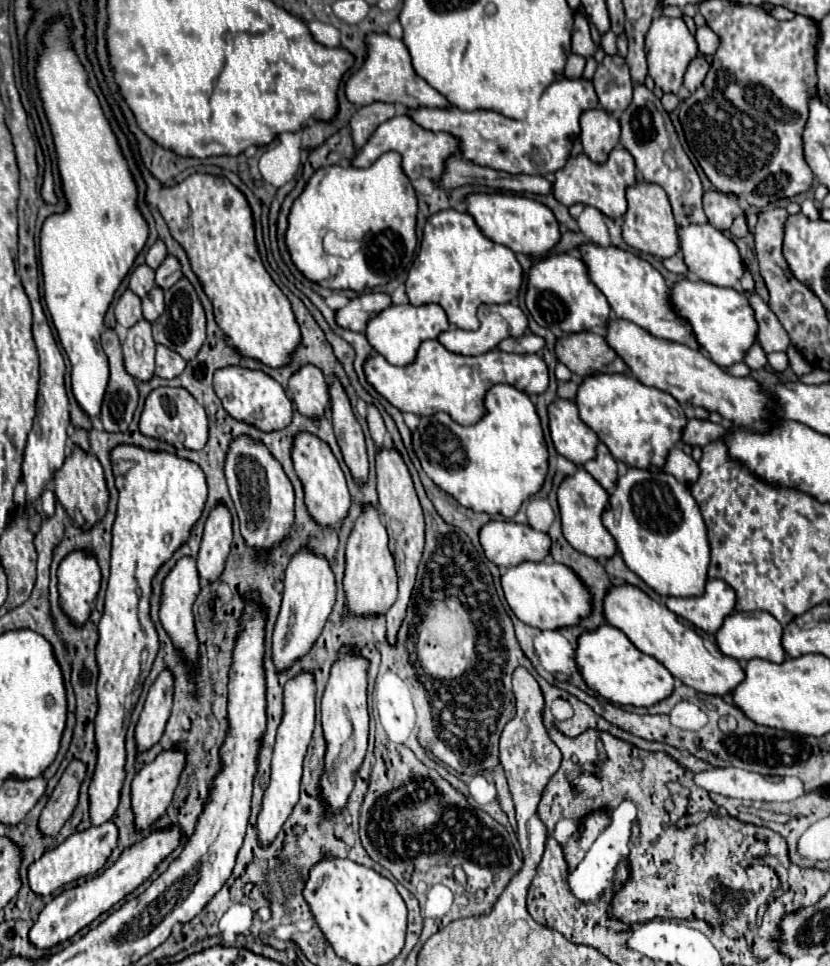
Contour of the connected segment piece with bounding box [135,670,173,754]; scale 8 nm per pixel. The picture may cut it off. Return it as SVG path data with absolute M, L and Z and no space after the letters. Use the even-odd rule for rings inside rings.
M165 670L151 686L143 712L137 722L137 728L135 728L137 754L147 752L163 736L167 718L171 714L171 700L173 700L173 678L171 678L171 672Z

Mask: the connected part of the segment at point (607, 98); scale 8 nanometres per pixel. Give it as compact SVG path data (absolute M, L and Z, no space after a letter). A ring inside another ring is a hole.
M605 56L595 72L595 90L599 104L609 114L621 114L631 104L633 84L629 78L629 66L621 56Z

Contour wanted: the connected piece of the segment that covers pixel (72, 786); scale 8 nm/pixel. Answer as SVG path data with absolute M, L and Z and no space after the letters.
M73 760L59 784L55 786L53 794L49 796L41 816L39 816L39 830L43 836L57 836L63 824L71 818L75 806L77 806L77 796L79 796L79 786L85 778L85 764L81 760Z

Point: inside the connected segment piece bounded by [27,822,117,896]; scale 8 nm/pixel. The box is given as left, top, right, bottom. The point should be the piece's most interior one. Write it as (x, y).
(83, 853)

